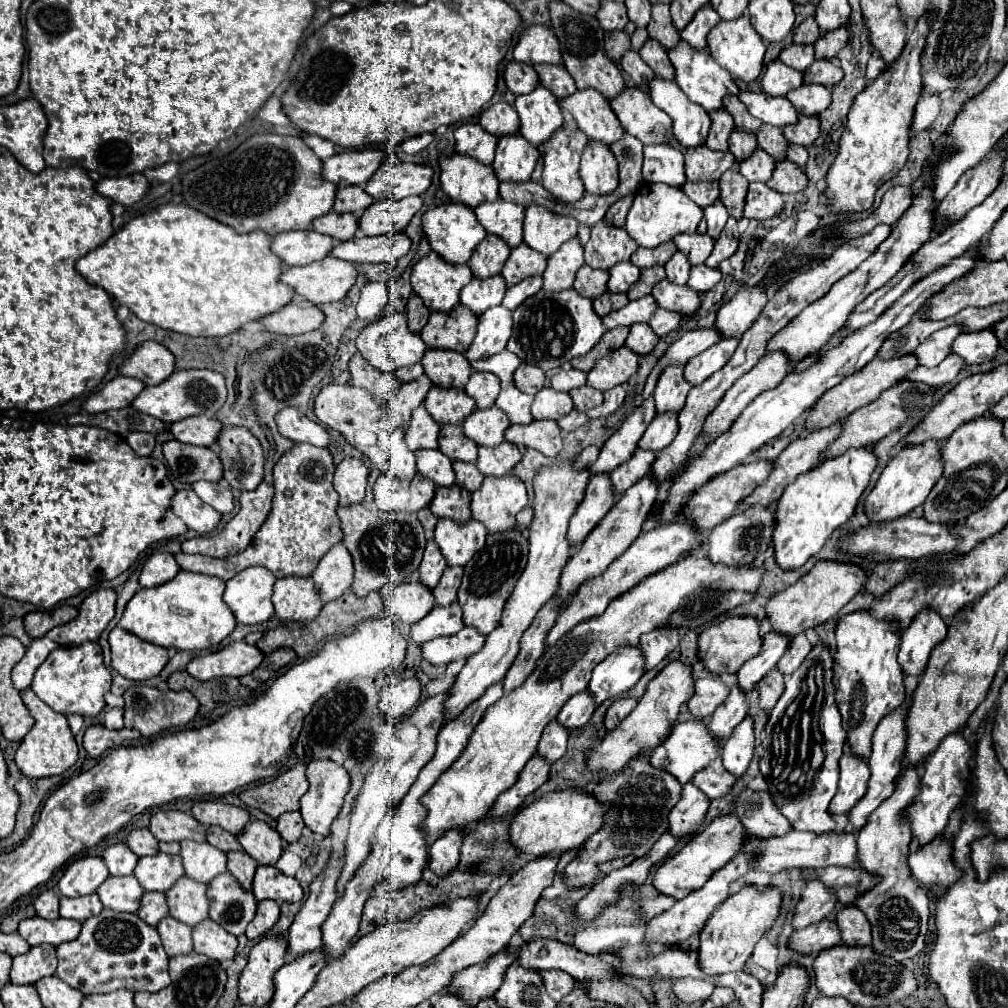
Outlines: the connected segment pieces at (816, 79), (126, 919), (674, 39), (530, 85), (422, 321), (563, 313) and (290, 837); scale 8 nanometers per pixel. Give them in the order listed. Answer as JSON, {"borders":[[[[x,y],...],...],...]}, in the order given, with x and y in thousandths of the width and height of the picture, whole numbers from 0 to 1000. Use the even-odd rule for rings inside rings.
{"borders":[[[[810,60],[798,71],[798,83],[815,83],[819,87],[829,85],[835,77],[837,77],[835,67],[829,62],[823,62],[823,60]]],[[[101,903],[81,917],[81,925],[75,933],[60,937],[56,942],[56,968],[83,988],[105,986],[119,980],[131,984],[159,984],[169,976],[167,948],[161,940],[157,923],[141,915],[137,907]]],[[[647,6],[647,20],[643,24],[645,38],[653,40],[661,50],[669,48],[675,40],[675,32],[669,28],[663,6]]],[[[514,62],[504,63],[504,67],[500,71],[500,79],[502,79],[502,85],[506,87],[506,91],[510,91],[510,95],[526,93],[536,83],[532,69],[524,63],[514,63]]],[[[409,294],[403,304],[403,315],[405,315],[407,329],[415,331],[423,323],[425,313],[427,313],[427,308],[419,302],[419,298],[415,298],[415,294]]],[[[536,288],[534,292],[526,294],[526,298],[522,298],[518,304],[514,304],[508,315],[510,325],[502,345],[510,349],[518,359],[530,361],[538,367],[556,365],[560,359],[583,351],[601,329],[595,313],[587,306],[587,298],[573,294],[573,290],[569,288],[552,292]]],[[[286,806],[286,808],[280,808],[276,812],[276,819],[274,823],[278,825],[280,833],[284,833],[286,837],[288,835],[294,835],[298,831],[298,825],[302,821],[302,813],[298,810],[298,806]]]]}

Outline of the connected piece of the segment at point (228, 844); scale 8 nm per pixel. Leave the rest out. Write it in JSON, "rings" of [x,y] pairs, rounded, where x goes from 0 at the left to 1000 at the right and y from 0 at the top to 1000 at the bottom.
{"rings":[[[208,819],[208,821],[206,821],[204,833],[206,833],[210,839],[214,839],[216,843],[220,843],[220,845],[240,845],[240,839],[238,839],[236,831],[234,831],[232,827],[216,821],[216,819]]]}

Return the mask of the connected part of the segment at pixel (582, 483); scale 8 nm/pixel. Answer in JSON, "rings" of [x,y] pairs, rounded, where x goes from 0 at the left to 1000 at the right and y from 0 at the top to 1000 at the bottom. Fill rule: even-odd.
{"rings":[[[548,460],[548,464],[538,464],[538,468],[534,468],[534,474],[530,474],[532,496],[530,496],[530,518],[526,522],[526,534],[524,534],[526,538],[524,560],[510,587],[506,589],[506,595],[502,597],[494,623],[482,631],[480,643],[462,655],[450,679],[446,681],[446,687],[440,694],[442,716],[454,712],[488,679],[500,673],[502,665],[506,663],[506,659],[514,649],[514,637],[518,629],[524,625],[534,605],[546,595],[546,591],[550,591],[550,579],[554,579],[554,571],[565,554],[565,540],[562,540],[562,520],[569,510],[569,504],[577,498],[583,474],[585,474],[583,466],[569,468],[567,460]]]}

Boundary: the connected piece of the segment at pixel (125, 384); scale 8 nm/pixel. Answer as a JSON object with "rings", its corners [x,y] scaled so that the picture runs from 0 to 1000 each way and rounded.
{"rings":[[[115,373],[109,377],[101,387],[93,389],[85,401],[83,407],[89,411],[99,411],[107,407],[119,407],[119,405],[129,405],[133,395],[145,385],[143,379],[127,373]]]}

